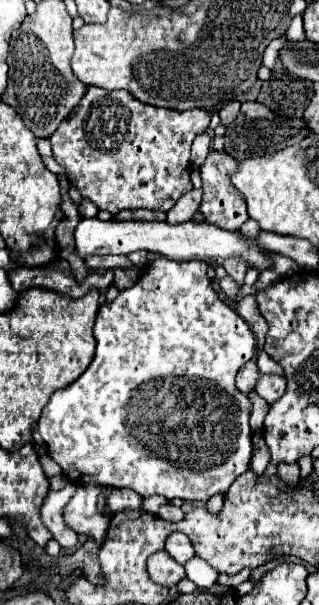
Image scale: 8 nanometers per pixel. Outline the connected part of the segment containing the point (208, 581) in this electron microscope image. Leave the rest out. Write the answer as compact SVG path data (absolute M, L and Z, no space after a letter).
M192 557L192 559L184 565L184 569L186 569L186 577L188 577L196 587L200 587L200 589L208 589L208 587L212 587L212 585L216 583L218 573L214 573L212 567L210 567L208 563L204 563L200 557Z

